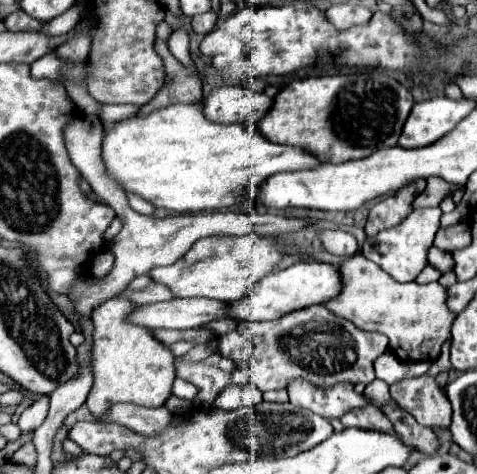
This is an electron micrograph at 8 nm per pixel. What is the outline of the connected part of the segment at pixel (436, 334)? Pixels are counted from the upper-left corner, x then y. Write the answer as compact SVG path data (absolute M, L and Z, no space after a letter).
M365 256L347 258L339 272L343 276L343 290L337 298L327 302L333 314L351 320L361 330L385 334L389 338L389 350L401 360L435 362L441 356L441 346L451 340L451 326L457 318L447 307L449 294L445 286L439 282L395 282Z

